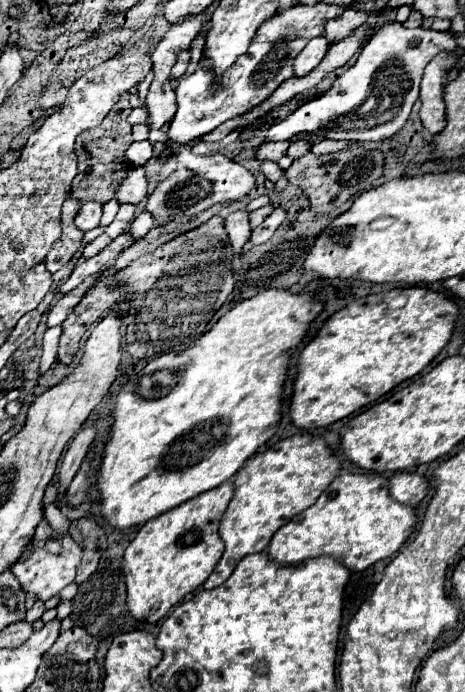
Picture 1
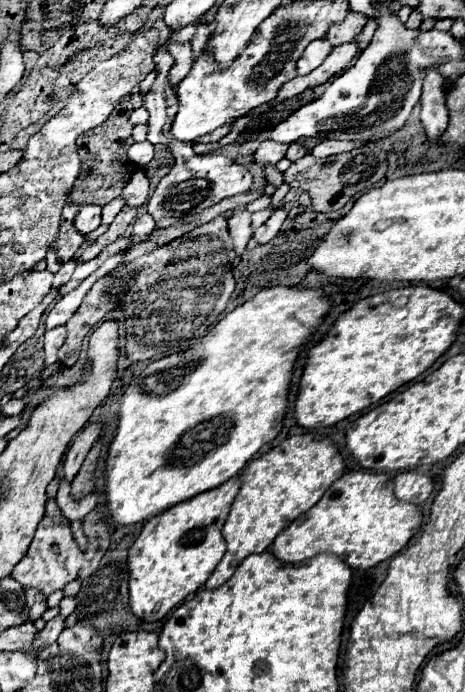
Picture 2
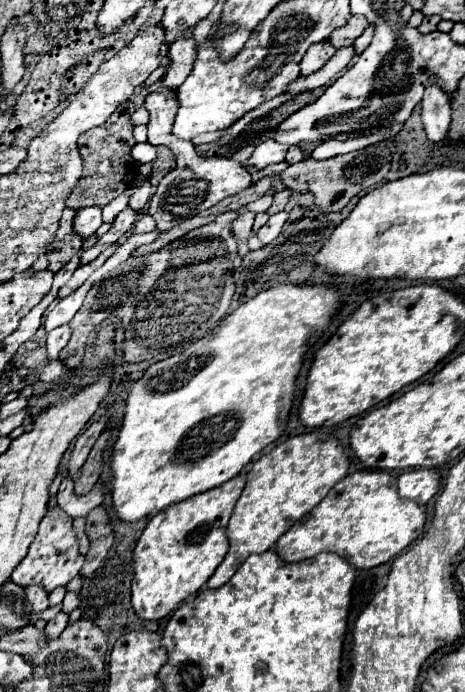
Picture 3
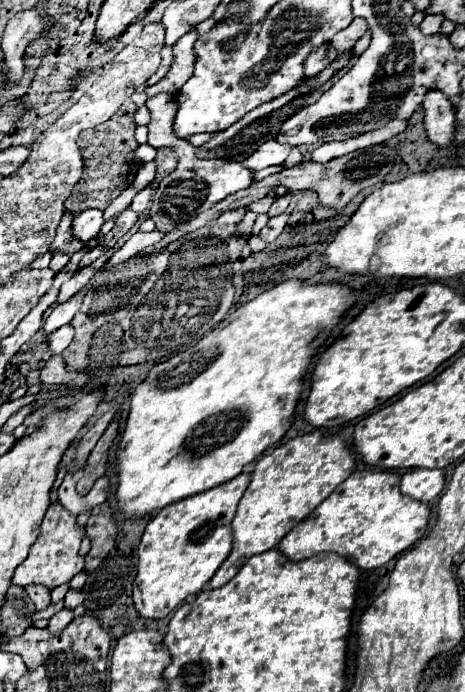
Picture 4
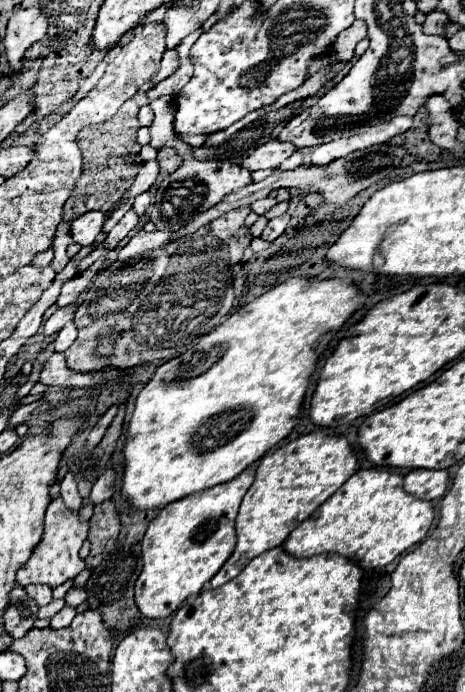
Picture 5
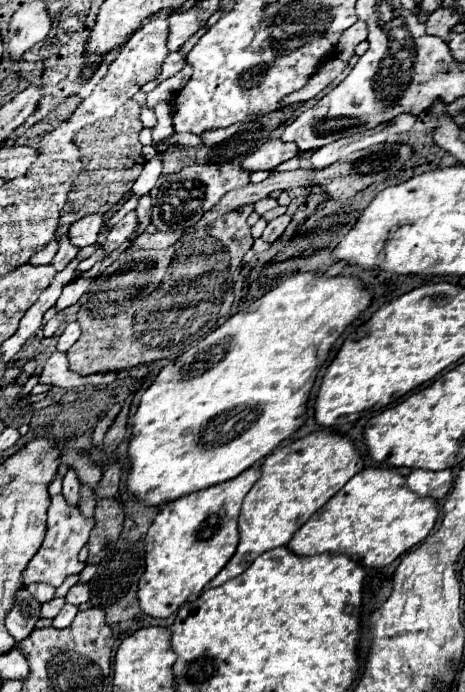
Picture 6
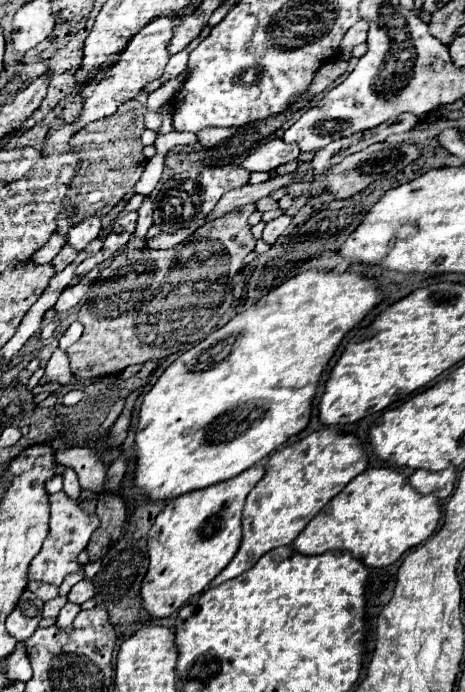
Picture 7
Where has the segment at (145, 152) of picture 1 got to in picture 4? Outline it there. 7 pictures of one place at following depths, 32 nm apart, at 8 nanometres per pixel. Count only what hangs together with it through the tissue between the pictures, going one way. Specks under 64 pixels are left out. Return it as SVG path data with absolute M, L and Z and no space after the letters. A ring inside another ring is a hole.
M150 144L139 145L138 150L136 150L136 158L140 162L150 162L155 159L156 154L156 149L150 146Z

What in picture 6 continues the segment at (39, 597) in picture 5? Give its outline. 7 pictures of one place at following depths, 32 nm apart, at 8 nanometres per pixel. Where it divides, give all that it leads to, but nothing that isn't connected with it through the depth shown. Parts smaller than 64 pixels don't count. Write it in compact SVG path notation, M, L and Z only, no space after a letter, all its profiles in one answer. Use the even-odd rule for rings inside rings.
M30 584L26 586L26 590L32 592L32 596L40 602L40 604L46 604L48 600L54 598L54 586L48 586L48 584Z

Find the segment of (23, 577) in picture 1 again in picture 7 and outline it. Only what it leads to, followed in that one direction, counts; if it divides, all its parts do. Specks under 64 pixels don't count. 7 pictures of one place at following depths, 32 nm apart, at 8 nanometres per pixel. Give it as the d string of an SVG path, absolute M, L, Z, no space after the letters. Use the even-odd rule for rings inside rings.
M64 492L50 496L50 530L42 544L42 550L38 556L34 556L30 568L28 568L28 582L48 582L54 586L60 586L64 576L82 570L84 566L78 564L78 554L88 544L92 532L98 526L98 518L94 514L84 514L78 502L72 502Z

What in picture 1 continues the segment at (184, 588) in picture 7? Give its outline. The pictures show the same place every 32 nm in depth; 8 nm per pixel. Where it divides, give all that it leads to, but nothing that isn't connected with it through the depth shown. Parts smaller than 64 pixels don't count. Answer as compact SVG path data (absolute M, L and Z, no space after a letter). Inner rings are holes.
M232 480L220 488L202 492L196 500L180 508L172 508L144 524L122 558L122 572L126 582L126 606L136 620L158 622L166 612L178 604L188 592L194 592L210 576L222 556L224 544L218 536L218 522L234 492Z

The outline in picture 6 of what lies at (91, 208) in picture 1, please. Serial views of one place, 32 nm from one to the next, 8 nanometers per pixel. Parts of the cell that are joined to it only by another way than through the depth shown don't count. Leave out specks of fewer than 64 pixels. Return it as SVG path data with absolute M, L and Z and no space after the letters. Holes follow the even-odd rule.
M92 214L92 216L84 216L84 220L76 220L68 230L70 242L78 248L96 244L102 224L104 224L104 216L100 216L100 214Z

